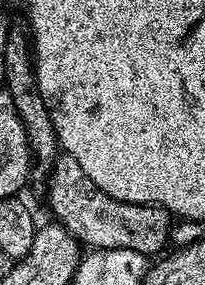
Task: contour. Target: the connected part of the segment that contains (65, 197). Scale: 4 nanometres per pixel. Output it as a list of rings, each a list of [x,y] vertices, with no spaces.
[[[57,155],[46,183],[48,183],[47,207],[50,212],[52,207],[52,212],[56,215],[53,217],[67,232],[75,236],[81,245],[92,250],[98,248],[134,250],[149,258],[163,253],[169,247],[170,213],[165,208],[160,208],[157,204],[131,204],[110,198],[110,194],[98,190],[98,186],[90,182],[86,170],[78,166],[78,161],[73,156]]]

